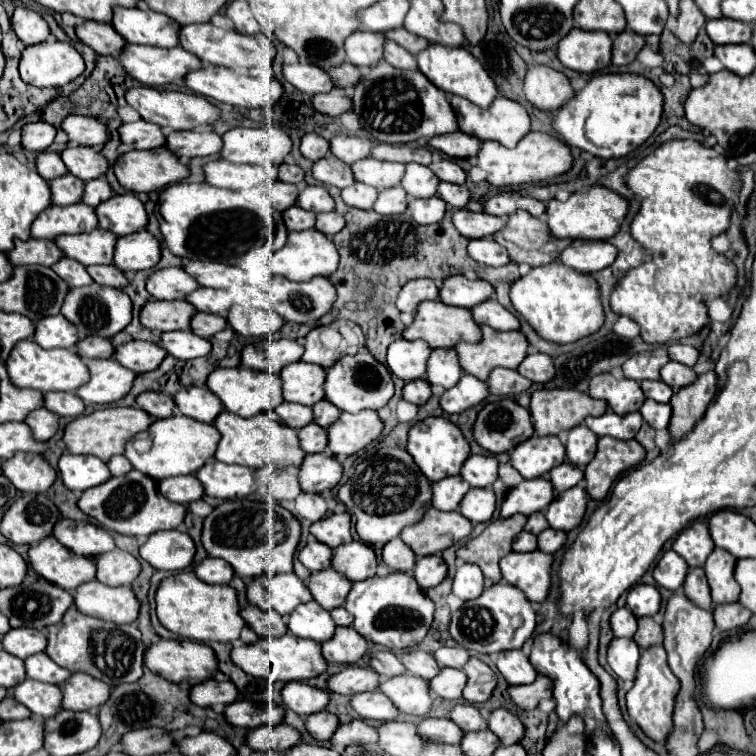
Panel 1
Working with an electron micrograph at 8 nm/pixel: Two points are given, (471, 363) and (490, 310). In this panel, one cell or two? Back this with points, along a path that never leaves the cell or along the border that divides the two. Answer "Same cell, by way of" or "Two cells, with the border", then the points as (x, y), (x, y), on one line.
Two cells, with the border (480, 325), (487, 324), (488, 326), (491, 326), (492, 328), (501, 331), (519, 330)

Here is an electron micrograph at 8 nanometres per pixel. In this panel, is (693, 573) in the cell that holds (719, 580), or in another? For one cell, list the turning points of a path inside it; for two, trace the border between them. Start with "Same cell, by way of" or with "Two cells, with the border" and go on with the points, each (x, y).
Two cells, with the border (703, 567), (711, 590), (711, 609)

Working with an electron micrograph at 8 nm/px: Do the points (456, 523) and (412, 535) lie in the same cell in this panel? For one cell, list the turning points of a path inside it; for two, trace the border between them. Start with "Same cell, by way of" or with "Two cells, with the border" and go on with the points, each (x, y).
Same cell, by way of (432, 525)

